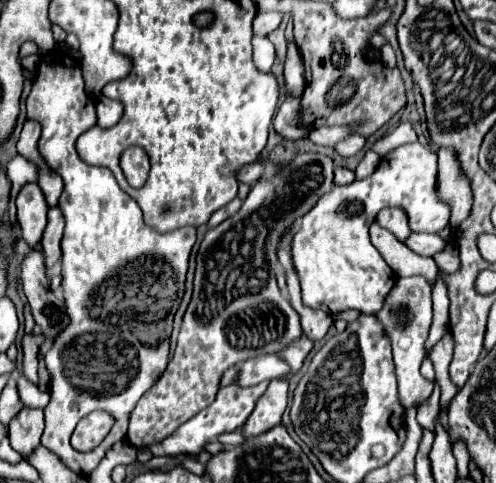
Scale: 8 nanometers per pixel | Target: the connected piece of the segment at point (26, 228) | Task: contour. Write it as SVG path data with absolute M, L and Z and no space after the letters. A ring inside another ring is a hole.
M26 184L16 198L16 208L18 208L18 222L22 228L22 240L30 248L40 248L40 240L48 222L46 220L48 204L40 186Z

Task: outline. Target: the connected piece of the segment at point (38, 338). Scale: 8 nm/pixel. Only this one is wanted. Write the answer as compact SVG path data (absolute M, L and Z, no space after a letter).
M34 334L34 336L24 336L22 340L22 346L24 346L24 376L38 384L38 352L40 352L40 346L46 338L42 334Z

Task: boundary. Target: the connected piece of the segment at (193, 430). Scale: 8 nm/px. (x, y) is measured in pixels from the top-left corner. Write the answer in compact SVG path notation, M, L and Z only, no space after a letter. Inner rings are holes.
M260 382L260 384L248 386L248 388L242 388L242 386L220 388L218 394L216 394L216 400L208 408L204 408L192 420L188 420L186 424L182 424L182 428L178 428L166 440L150 446L152 454L154 456L180 456L180 454L198 454L198 452L204 452L204 446L208 442L212 442L216 436L220 436L224 432L234 432L234 430L238 430L238 428L242 428L246 424L248 416L252 414L254 406L256 406L256 400L264 394L266 386L268 386L268 382Z

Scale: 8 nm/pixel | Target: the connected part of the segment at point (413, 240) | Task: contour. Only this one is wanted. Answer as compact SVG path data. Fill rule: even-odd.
M410 234L410 240L406 246L422 256L436 256L444 250L446 242L438 234Z

